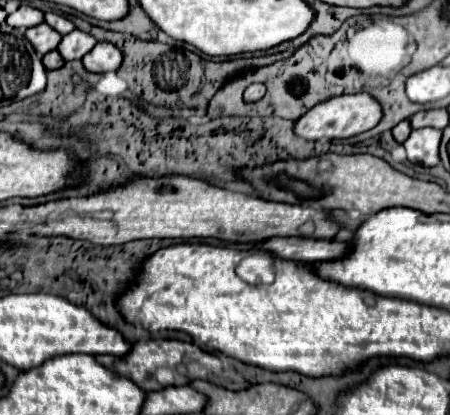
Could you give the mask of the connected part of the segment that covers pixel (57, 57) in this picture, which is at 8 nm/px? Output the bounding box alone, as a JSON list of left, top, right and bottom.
[42,51,64,69]

